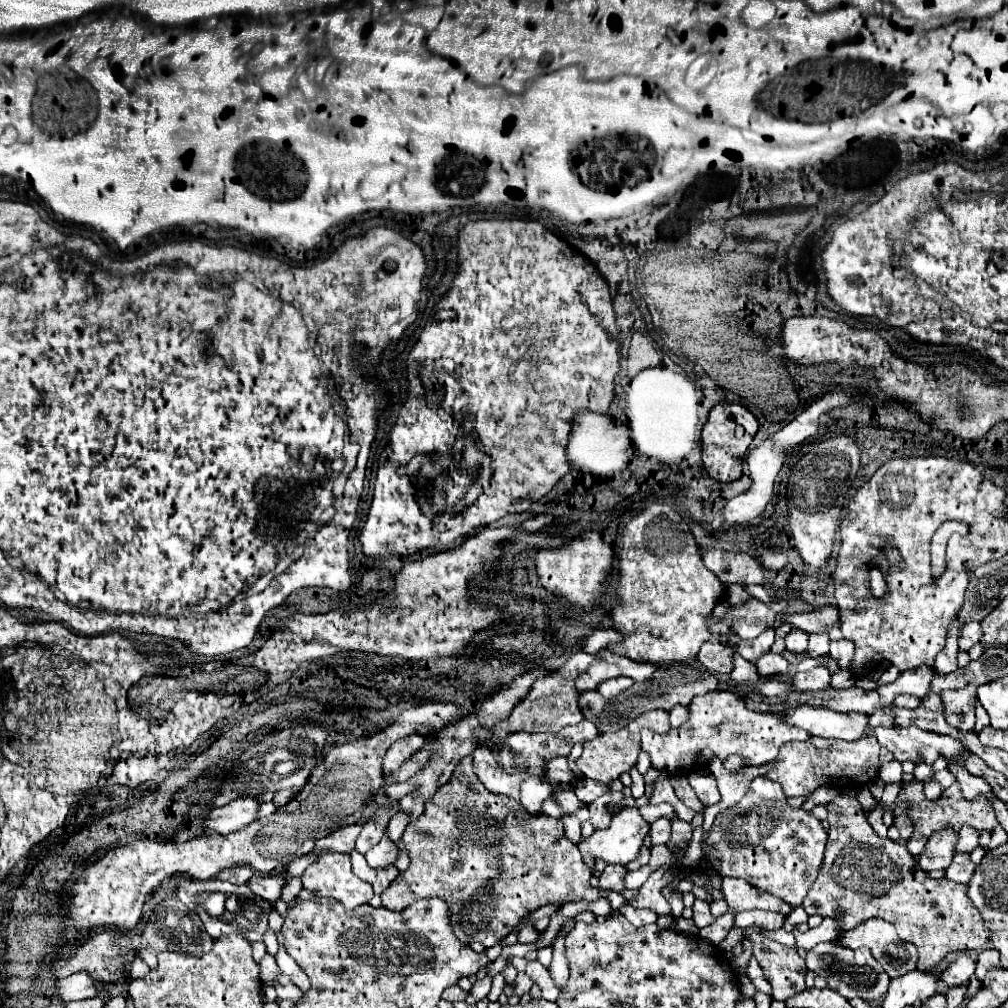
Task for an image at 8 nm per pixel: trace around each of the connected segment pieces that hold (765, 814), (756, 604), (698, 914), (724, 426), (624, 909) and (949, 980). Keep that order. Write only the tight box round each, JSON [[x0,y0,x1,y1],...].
[[698,777,828,907],[726,599,776,639],[692,899,714,929],[702,403,758,481],[617,905,658,927],[942,955,976,987]]

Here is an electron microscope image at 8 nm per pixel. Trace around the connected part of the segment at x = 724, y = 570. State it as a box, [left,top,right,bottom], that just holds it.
[704,549,764,583]

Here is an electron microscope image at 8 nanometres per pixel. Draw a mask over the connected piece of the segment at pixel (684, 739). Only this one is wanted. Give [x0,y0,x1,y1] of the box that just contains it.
[642,691,812,775]

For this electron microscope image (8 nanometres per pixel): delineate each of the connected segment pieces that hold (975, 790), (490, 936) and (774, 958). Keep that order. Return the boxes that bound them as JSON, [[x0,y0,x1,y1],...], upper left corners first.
[[948,765,992,801],[382,757,592,947],[744,927,806,1001]]

